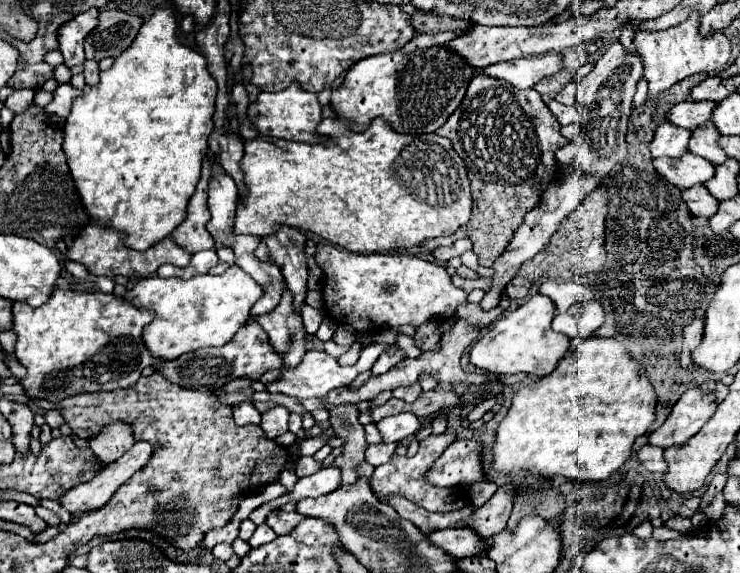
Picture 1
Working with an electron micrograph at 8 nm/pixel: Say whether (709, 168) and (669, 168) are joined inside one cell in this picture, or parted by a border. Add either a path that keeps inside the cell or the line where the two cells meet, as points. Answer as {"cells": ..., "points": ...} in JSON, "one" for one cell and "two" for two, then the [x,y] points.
{"cells":"one","points":[[674,177]]}

